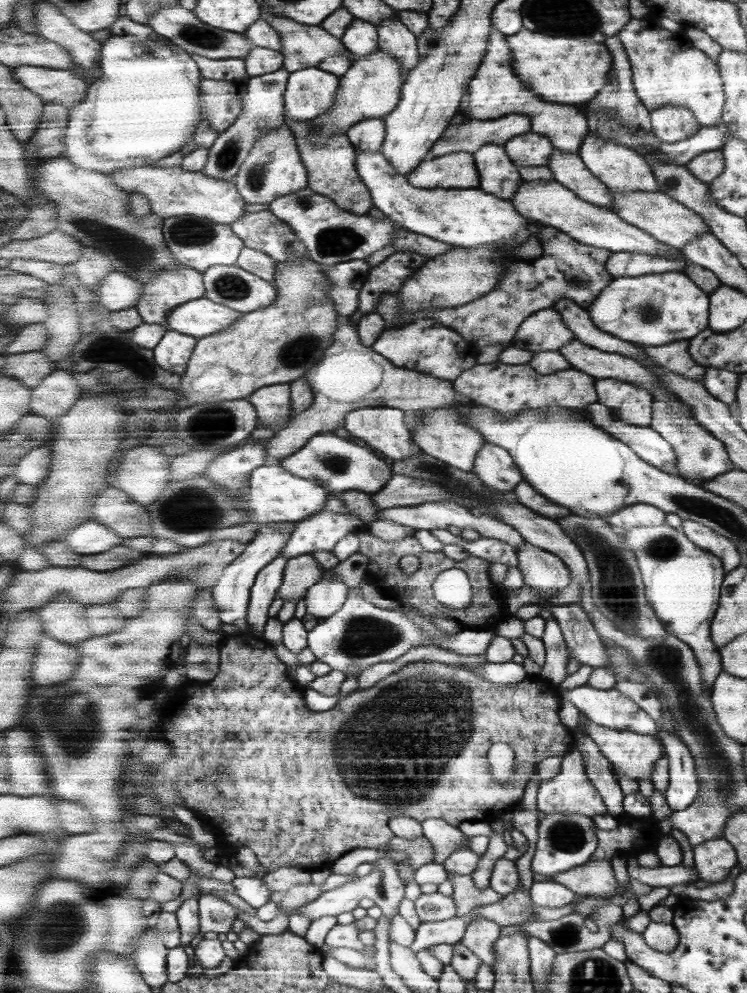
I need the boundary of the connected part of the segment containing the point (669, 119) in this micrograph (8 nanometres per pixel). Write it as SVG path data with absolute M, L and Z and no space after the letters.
M666 105L651 111L651 129L664 142L690 138L702 128L693 110L685 106Z

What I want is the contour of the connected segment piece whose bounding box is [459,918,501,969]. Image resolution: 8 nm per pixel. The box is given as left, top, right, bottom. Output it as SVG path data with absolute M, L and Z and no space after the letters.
M475 918L463 933L463 945L466 945L472 954L478 955L481 961L495 969L495 942L500 936L500 925L487 918Z

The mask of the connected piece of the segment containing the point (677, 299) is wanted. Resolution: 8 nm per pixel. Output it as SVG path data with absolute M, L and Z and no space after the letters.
M679 271L646 274L643 277L616 277L595 303L586 309L598 329L633 344L660 346L690 340L710 326L710 295Z

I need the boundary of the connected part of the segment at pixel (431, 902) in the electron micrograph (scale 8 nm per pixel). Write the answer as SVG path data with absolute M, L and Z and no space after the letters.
M440 891L421 894L415 901L415 909L421 922L434 922L456 917L453 895L446 896Z

